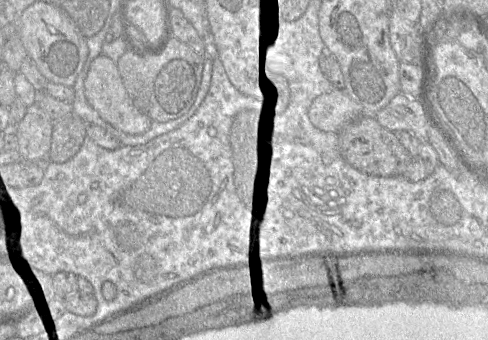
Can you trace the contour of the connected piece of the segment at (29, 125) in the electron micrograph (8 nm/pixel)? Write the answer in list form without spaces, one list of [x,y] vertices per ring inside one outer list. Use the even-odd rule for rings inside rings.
[[[38,103],[27,107],[16,131],[19,154],[24,160],[33,162],[48,159],[53,124]]]

